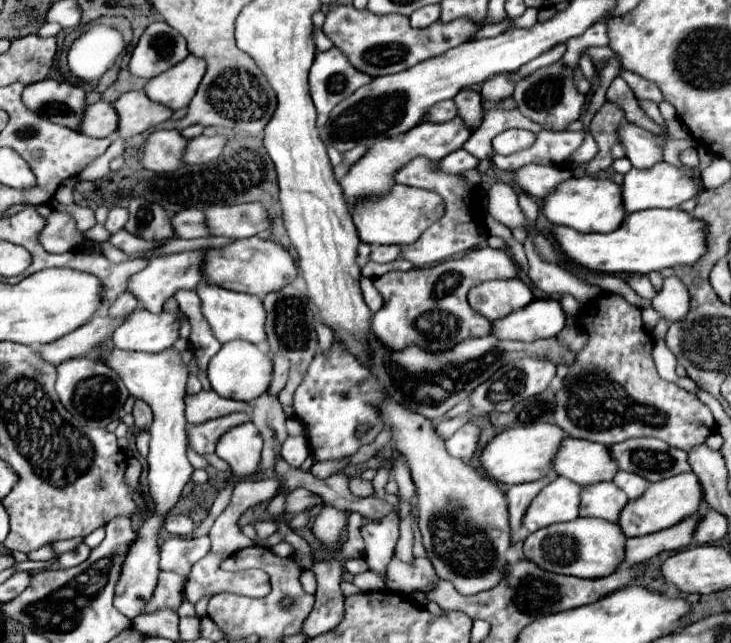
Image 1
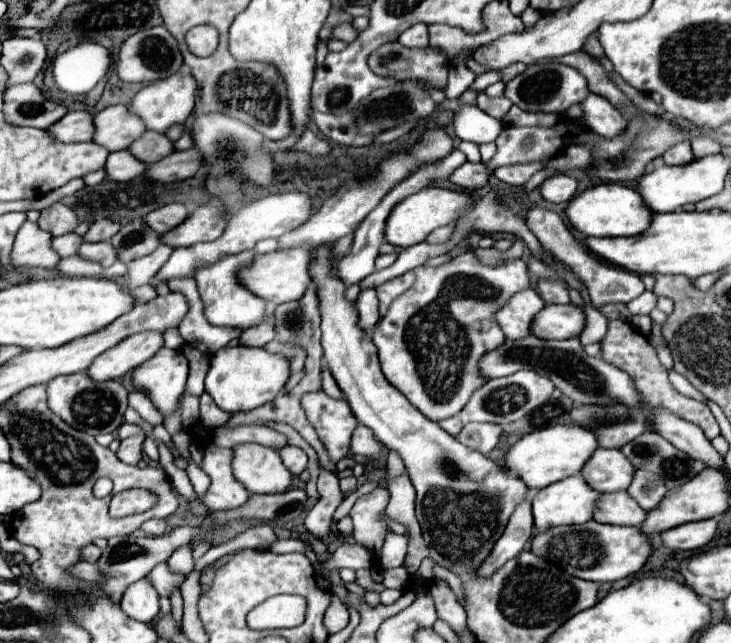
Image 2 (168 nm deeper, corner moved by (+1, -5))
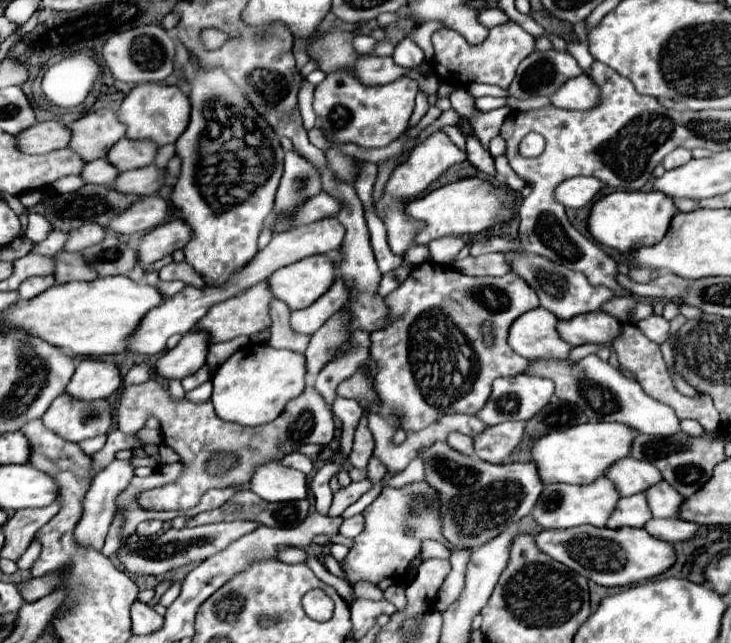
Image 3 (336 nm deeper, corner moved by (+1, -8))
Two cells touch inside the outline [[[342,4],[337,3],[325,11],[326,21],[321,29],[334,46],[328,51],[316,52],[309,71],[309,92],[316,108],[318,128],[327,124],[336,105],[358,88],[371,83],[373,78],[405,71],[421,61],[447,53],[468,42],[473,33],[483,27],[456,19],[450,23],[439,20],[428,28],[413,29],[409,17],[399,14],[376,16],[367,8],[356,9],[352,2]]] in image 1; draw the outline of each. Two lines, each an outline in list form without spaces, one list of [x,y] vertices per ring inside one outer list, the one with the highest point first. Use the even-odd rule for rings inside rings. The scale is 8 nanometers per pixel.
[[[340,2],[326,9],[322,32],[346,54],[352,66],[373,78],[405,71],[421,61],[447,53],[461,43],[468,42],[473,33],[483,27],[456,19],[450,23],[439,20],[428,28],[413,29],[409,17],[399,14],[376,16],[367,8],[356,9],[352,2],[342,4]]]
[[[333,46],[328,51],[316,52],[314,64],[309,71],[309,92],[316,108],[318,128],[327,124],[331,111],[336,105],[341,104],[341,101],[352,96],[352,93],[358,88],[371,83],[372,80],[371,75],[367,75],[367,73],[363,73],[363,71],[352,66],[346,54],[338,47]]]

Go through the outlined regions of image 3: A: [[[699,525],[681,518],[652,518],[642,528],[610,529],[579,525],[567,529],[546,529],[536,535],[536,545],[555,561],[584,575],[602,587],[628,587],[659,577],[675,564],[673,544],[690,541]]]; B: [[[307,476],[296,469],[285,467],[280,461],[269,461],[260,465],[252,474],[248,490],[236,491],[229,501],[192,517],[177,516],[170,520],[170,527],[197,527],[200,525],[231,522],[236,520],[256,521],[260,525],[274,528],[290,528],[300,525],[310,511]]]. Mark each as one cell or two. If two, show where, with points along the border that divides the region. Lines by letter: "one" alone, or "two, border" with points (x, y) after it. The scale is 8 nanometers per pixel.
A: two, border (641, 528), (644, 528), (652, 536), (667, 540), (672, 544)
B: two, border (248, 490), (250, 489), (263, 499), (269, 501), (308, 498)

